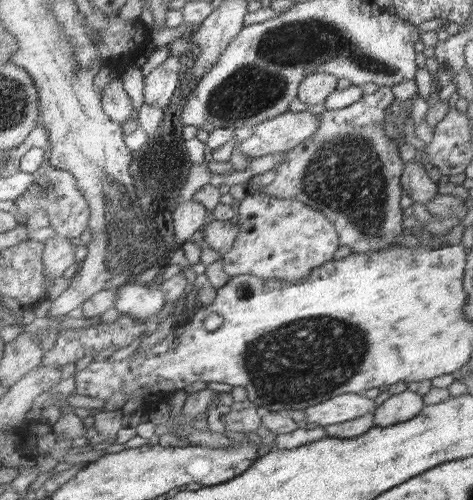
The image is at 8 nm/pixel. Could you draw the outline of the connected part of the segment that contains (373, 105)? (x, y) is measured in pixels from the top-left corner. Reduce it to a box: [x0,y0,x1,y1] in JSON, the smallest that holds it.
[263,86,405,254]

